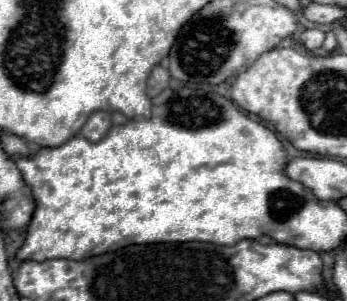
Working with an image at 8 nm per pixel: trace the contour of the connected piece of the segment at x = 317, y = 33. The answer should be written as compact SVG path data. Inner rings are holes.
M304 30L300 34L300 42L306 46L306 50L318 50L324 42L324 32L322 30Z

